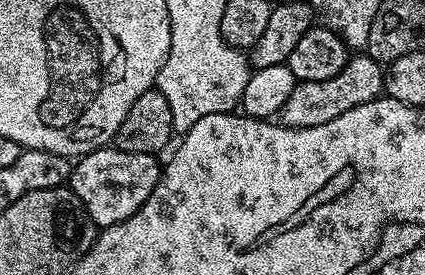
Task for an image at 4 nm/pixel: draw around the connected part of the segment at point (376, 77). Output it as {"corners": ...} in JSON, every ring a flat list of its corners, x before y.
{"corners":[[356,55,348,60,342,71,338,71,338,75,330,79,297,81,294,91,290,91,290,99,286,99,280,108,279,124,286,129,301,129,318,127,318,123,330,123,330,119,338,119,338,115,350,111,350,107,370,103,381,96,384,93,384,74,381,62,367,55]]}

